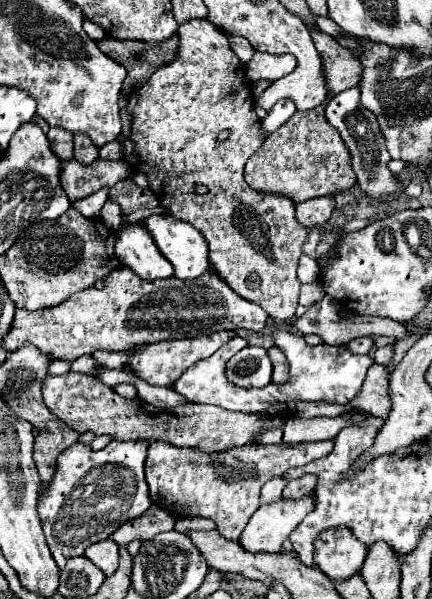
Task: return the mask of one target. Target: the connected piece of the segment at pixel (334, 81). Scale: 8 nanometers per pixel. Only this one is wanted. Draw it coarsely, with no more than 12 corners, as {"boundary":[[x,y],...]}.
{"boundary":[[311,29],[329,95],[359,85],[363,63],[333,37]]}

